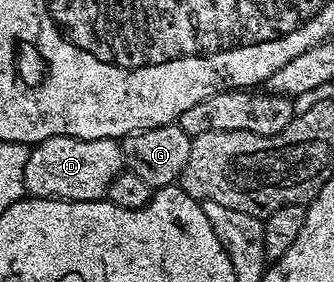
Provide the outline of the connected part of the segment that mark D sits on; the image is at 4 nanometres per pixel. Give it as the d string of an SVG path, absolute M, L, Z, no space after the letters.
M68 135L49 137L28 150L23 189L37 199L77 201L102 200L110 183L124 170L123 148L114 139L74 139Z

